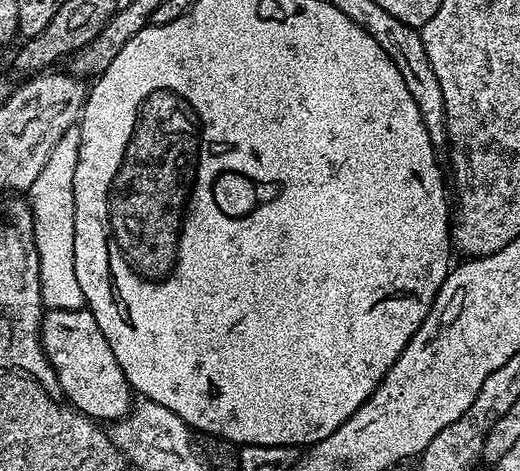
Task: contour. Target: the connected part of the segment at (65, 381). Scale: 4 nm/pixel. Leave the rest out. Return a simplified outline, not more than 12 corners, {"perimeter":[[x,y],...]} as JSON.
{"perimeter":[[87,307],[45,311],[40,341],[64,400],[97,422],[132,387]]}

